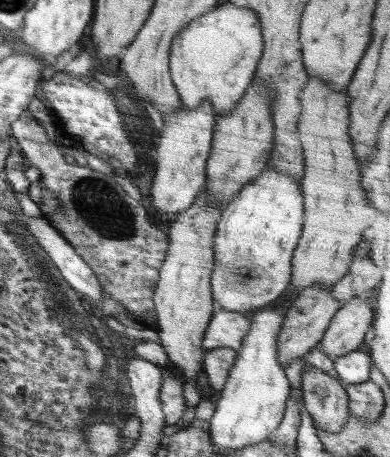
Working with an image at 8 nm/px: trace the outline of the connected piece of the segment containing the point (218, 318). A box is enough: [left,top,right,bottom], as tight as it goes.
[201,309,251,352]

